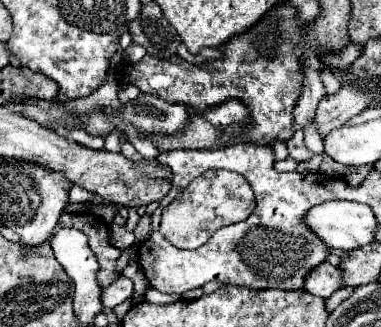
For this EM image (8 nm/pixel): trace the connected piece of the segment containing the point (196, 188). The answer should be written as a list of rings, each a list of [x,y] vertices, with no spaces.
[[[209,170],[195,178],[183,194],[163,210],[161,234],[177,248],[199,248],[219,228],[245,220],[255,210],[255,194],[249,182],[237,172]]]

